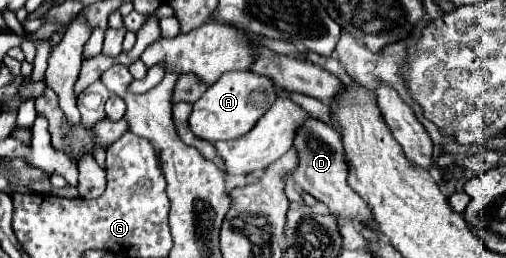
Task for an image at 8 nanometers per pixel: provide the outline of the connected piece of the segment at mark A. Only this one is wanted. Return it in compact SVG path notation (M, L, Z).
M228 71L194 103L188 123L196 135L212 143L222 139L238 139L256 125L256 121L276 99L276 83L272 83L270 77L254 71Z

